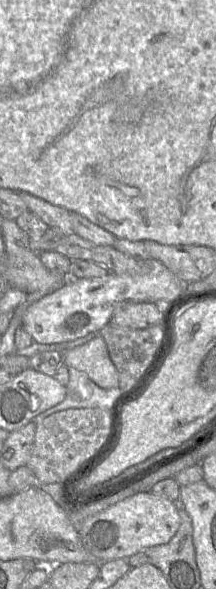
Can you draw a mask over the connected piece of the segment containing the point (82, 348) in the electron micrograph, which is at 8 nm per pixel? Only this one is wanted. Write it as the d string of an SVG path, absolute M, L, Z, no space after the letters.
M100 335L64 352L63 363L85 372L94 383L103 389L119 386L118 372L109 356L106 342Z

